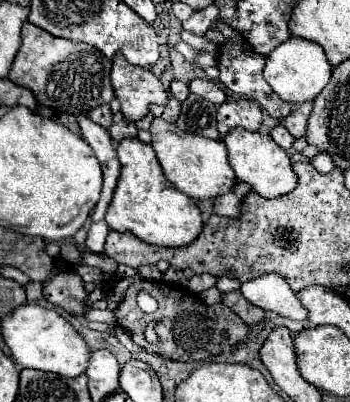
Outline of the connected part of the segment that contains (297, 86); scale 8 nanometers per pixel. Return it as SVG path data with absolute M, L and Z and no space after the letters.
M290 37L282 45L278 45L268 55L268 61L264 67L264 79L270 83L272 91L278 93L278 97L282 101L288 101L294 105L312 101L324 89L330 75L332 75L332 65L326 61L324 49L320 45L314 45L312 41L306 41L300 37Z

